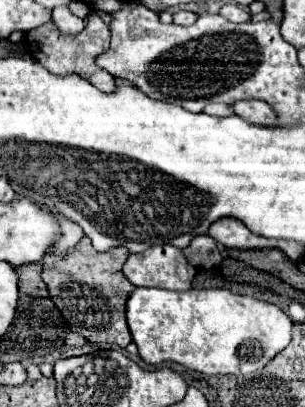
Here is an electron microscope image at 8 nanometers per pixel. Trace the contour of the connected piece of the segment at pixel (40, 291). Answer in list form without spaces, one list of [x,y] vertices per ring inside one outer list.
[[[42,263],[16,267],[16,273],[20,277],[20,293],[30,295],[30,297],[48,297],[48,289],[40,277]]]

